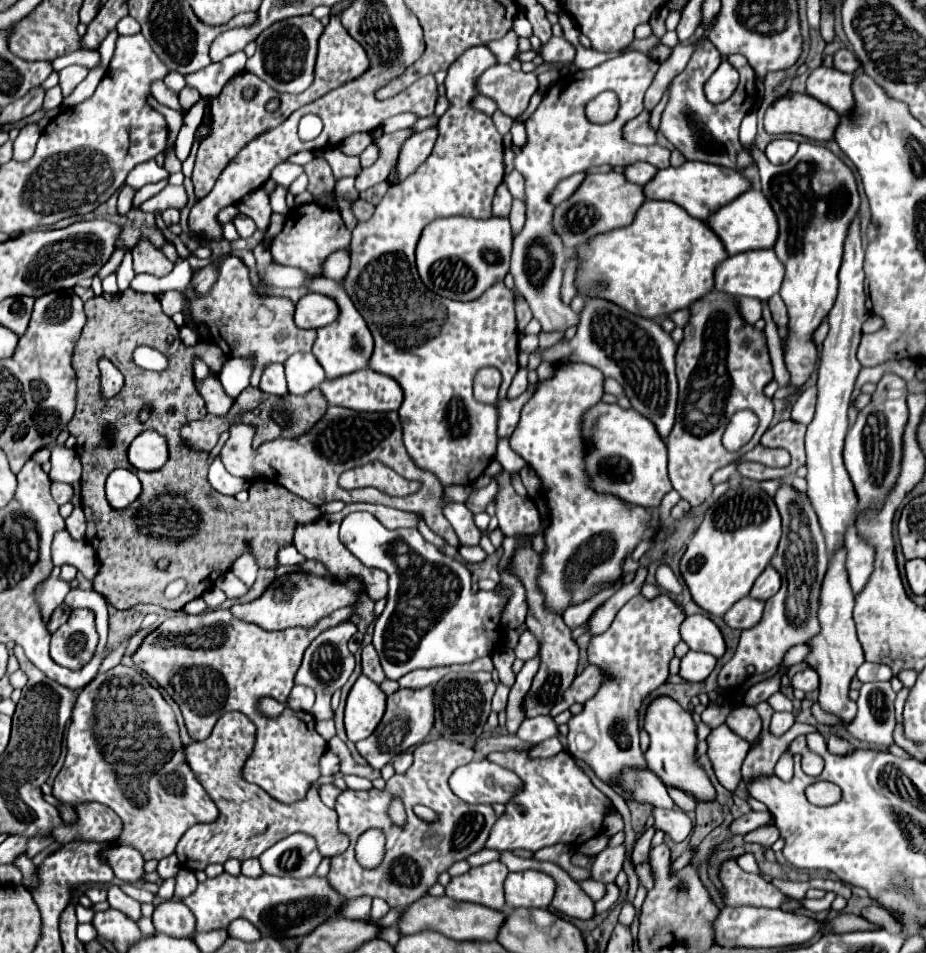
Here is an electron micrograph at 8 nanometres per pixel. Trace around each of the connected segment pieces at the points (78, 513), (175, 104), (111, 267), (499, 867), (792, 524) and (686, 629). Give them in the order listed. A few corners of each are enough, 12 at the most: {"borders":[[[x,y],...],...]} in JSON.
{"borders":[[[82,507],[65,518],[73,540],[85,538],[85,515]],[[163,82],[153,84],[151,94],[159,104],[179,110],[177,92]],[[117,248],[117,252],[109,258],[105,268],[101,268],[99,278],[113,274],[123,256],[125,248]],[[503,862],[471,868],[445,894],[505,910]],[[775,494],[781,590],[719,672],[731,694],[819,632],[829,564],[809,500]],[[687,616],[679,632],[691,650],[725,654],[723,634],[707,616]]]}

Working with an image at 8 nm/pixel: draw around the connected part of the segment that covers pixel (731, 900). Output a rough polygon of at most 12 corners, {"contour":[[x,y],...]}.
{"contour":[[721,864],[723,902],[781,908],[789,900],[771,882]]}

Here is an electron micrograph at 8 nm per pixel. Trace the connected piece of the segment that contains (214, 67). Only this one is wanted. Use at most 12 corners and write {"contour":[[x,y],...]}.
{"contour":[[235,52],[201,72],[189,84],[211,100],[235,74],[245,70],[245,52]]}

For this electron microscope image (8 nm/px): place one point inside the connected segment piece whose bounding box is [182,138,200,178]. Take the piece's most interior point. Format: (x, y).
(187, 166)

